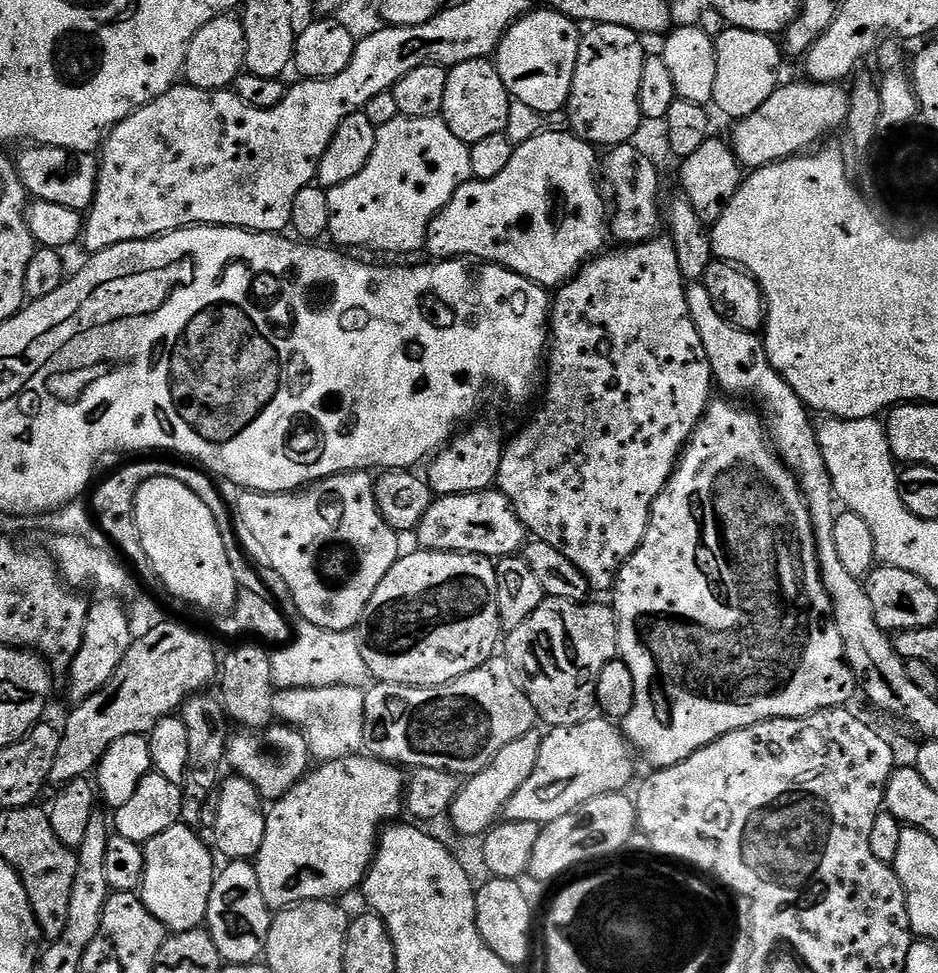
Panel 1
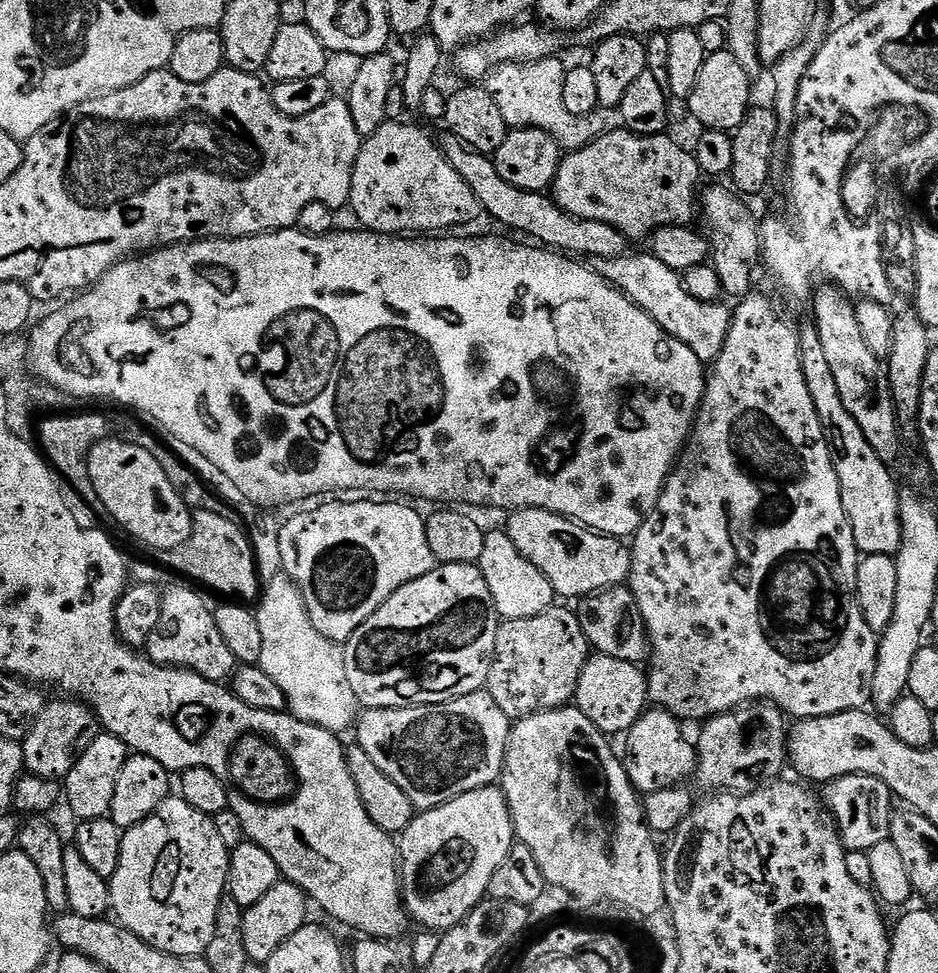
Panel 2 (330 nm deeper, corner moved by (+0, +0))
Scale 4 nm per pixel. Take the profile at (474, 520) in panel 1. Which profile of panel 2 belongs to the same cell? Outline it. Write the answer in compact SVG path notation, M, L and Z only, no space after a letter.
M522 508L511 513L506 525L510 542L518 546L522 558L534 562L556 591L557 597L565 596L573 602L592 596L607 588L623 585L630 574L632 553L623 539L604 536L559 516L556 512L547 512L541 508Z

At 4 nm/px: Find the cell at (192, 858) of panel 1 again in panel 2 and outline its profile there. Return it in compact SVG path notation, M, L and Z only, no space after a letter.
M169 795L150 818L124 832L118 870L114 870L110 881L110 908L115 919L158 951L182 957L203 957L210 946L210 938L214 938L218 906L226 895L229 855L230 850L218 834L215 819L202 814L202 810L194 810L194 806L181 800L179 795Z

